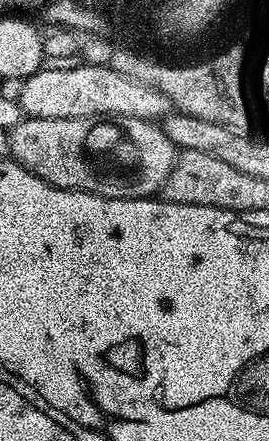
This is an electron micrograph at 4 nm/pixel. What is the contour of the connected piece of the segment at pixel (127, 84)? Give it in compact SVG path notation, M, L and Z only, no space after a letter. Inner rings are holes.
M82 63L78 67L70 65L50 65L41 71L32 73L27 79L21 80L22 87L16 92L19 105L22 106L23 116L39 119L40 117L113 117L115 115L131 115L137 119L158 121L171 110L172 104L164 93L146 83L138 83L135 79L124 77L113 71L109 65L92 65Z

